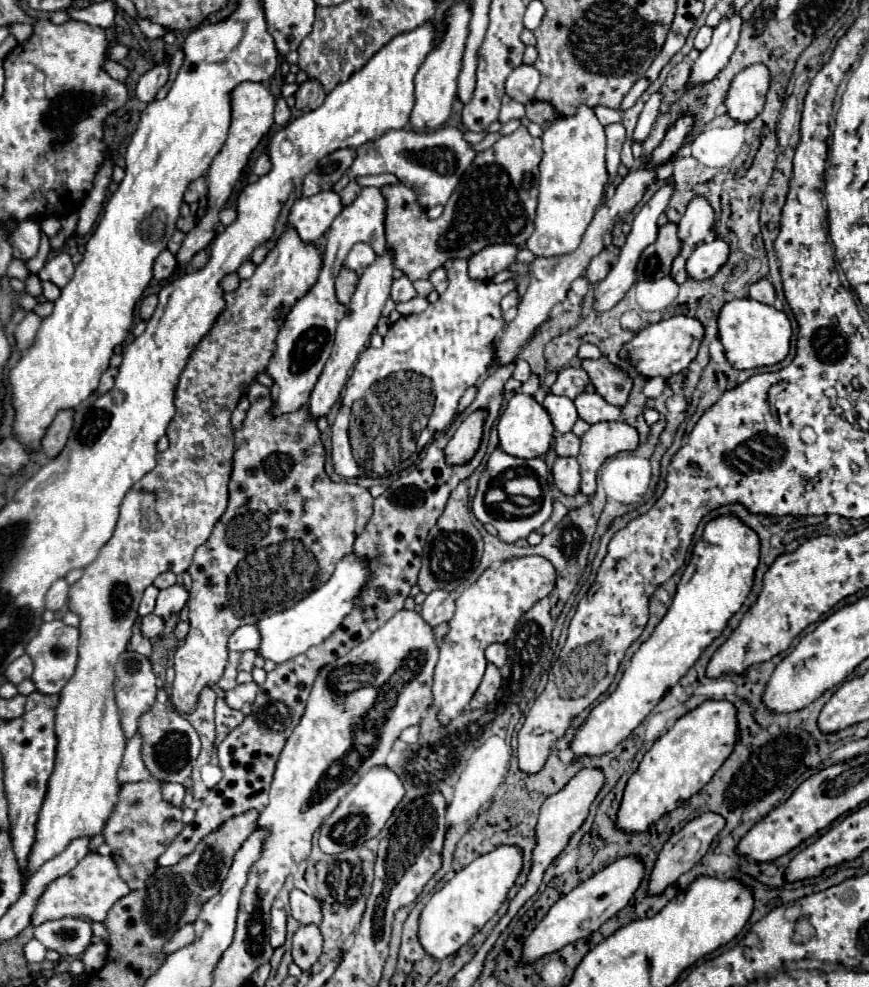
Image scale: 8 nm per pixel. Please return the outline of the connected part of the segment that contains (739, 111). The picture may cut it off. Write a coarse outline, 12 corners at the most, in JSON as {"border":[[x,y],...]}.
{"border":[[756,63],[732,79],[724,99],[738,123],[764,107],[770,73]]}

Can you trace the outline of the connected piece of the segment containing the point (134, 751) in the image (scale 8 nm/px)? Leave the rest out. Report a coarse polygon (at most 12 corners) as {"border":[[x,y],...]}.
{"border":[[136,733],[126,743],[120,783],[152,779],[144,767],[140,747]]}

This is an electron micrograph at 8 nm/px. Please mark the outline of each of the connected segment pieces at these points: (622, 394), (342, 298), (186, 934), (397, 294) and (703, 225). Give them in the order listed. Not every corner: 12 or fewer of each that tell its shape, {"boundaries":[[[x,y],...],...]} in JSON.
{"boundaries":[[[606,357],[582,361],[598,395],[624,407],[632,387]],[[342,267],[336,277],[336,297],[348,305],[358,283],[358,275]],[[184,925],[164,945],[164,953],[170,955],[180,947],[192,943],[194,927]],[[406,275],[392,283],[396,303],[416,297],[412,281]],[[704,197],[690,201],[678,237],[698,245],[710,233],[714,211]]]}

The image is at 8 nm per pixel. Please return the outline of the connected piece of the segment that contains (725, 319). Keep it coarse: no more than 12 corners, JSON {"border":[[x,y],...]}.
{"border":[[750,297],[720,309],[718,339],[734,369],[780,363],[788,317]]}

